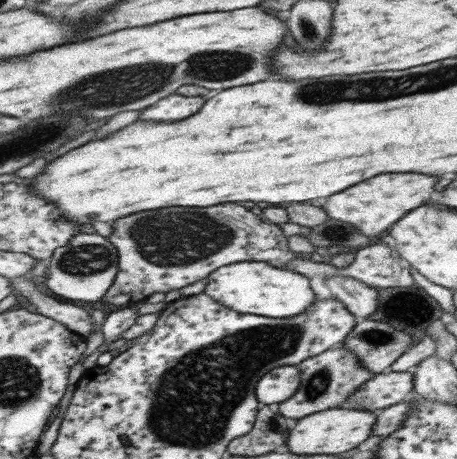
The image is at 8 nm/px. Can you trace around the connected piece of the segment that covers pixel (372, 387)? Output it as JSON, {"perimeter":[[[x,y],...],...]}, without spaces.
{"perimeter":[[[412,370],[380,372],[357,388],[346,400],[344,408],[377,412],[400,402],[413,389]]]}

